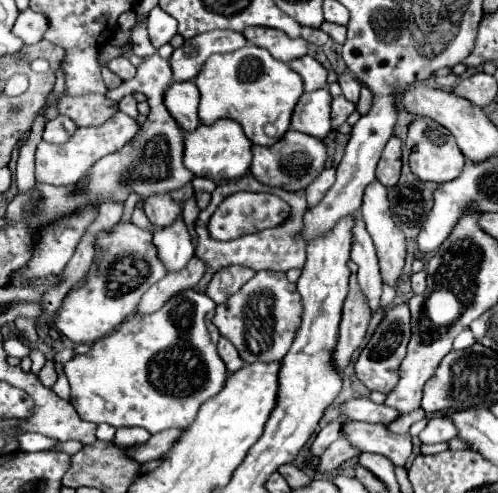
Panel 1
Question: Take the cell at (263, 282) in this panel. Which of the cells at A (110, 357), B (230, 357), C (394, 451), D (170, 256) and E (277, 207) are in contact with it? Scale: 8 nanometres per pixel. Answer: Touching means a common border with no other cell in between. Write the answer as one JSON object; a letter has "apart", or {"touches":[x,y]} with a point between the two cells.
{"A":{"touches":[214,324]},"B":{"touches":[235,348]},"C":"apart","D":"apart","E":"apart"}

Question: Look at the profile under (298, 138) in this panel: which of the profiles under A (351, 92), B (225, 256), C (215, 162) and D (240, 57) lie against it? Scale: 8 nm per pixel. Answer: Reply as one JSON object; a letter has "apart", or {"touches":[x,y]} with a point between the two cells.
{"A":"apart","B":{"touches":[264,183]},"C":{"touches":[251,157]},"D":{"touches":[273,143]}}

